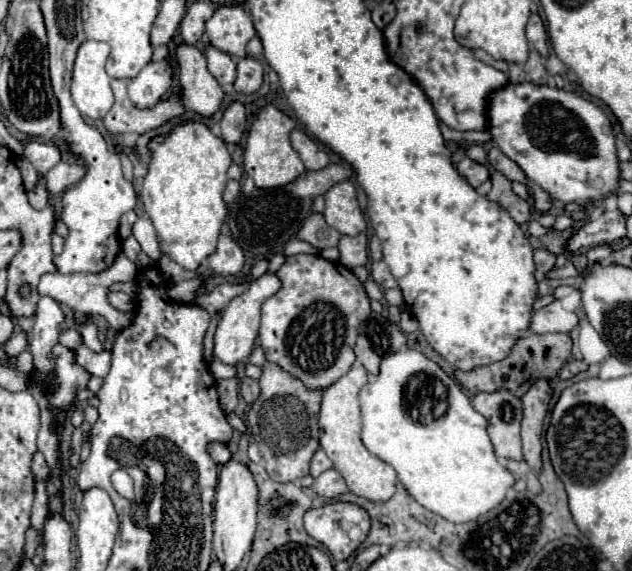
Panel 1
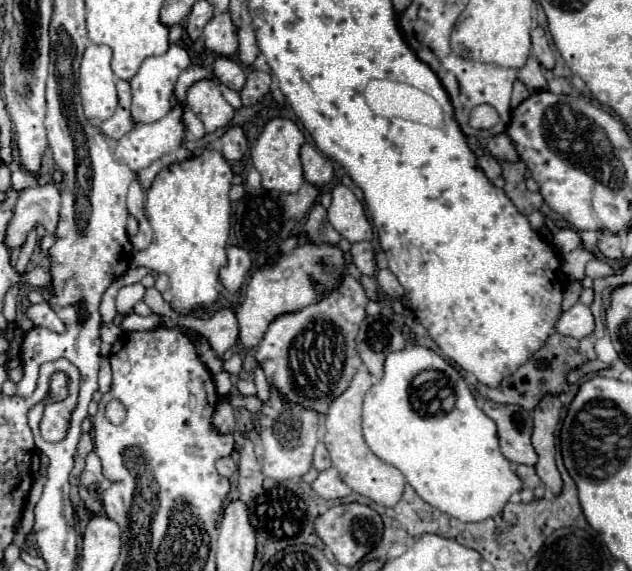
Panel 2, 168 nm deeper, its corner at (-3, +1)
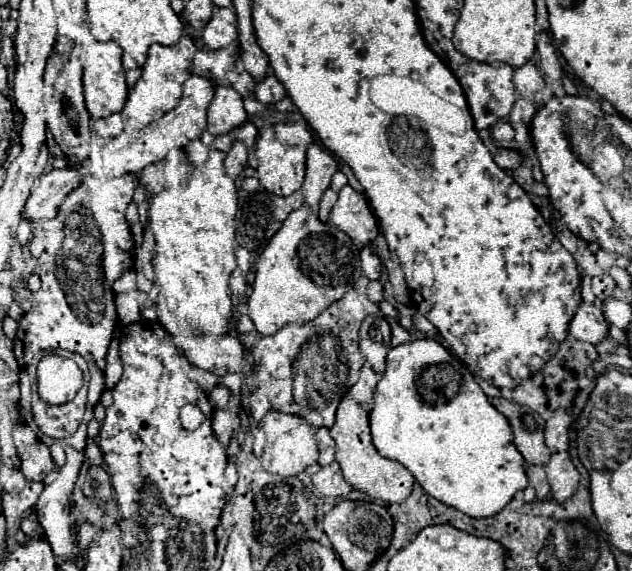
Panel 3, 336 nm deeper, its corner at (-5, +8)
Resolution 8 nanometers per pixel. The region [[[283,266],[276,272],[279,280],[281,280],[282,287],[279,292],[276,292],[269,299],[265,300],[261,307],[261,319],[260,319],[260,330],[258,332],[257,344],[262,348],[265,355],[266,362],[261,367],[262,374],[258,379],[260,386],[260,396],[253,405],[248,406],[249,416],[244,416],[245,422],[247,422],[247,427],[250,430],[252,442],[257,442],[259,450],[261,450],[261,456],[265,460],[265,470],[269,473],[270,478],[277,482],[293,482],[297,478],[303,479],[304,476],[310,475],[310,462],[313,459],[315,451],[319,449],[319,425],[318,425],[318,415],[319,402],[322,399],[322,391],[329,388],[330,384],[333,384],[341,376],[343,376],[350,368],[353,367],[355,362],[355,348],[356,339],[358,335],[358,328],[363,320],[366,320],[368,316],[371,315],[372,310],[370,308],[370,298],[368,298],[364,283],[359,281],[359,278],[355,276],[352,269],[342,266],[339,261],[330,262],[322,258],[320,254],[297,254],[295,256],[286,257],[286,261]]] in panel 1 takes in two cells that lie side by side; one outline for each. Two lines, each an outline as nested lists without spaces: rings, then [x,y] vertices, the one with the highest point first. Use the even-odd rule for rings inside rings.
[[[302,253],[295,256],[286,257],[286,261],[284,263],[285,264],[283,264],[283,266],[281,266],[276,272],[279,280],[281,280],[282,283],[281,289],[279,289],[279,292],[276,292],[276,294],[269,297],[269,299],[265,300],[265,303],[263,303],[261,307],[260,330],[258,332],[257,344],[260,348],[262,348],[266,361],[277,364],[277,366],[281,367],[283,371],[287,372],[287,374],[301,381],[302,384],[305,385],[305,388],[308,388],[308,390],[325,391],[327,388],[329,388],[330,384],[333,384],[339,380],[341,376],[343,376],[350,368],[353,367],[353,363],[356,359],[353,349],[355,348],[356,344],[358,328],[361,325],[361,322],[366,320],[366,318],[372,313],[370,308],[370,298],[368,298],[365,292],[364,283],[362,284],[359,281],[359,278],[355,276],[355,274],[352,272],[352,269],[342,266],[339,261],[330,262],[329,260],[322,258],[320,254],[313,255]]]
[[[266,361],[261,367],[262,374],[258,379],[260,396],[253,405],[248,406],[249,416],[244,416],[247,427],[250,430],[252,442],[257,442],[261,456],[265,460],[265,470],[270,478],[277,482],[293,482],[297,478],[303,479],[310,475],[310,462],[315,451],[319,449],[319,402],[322,399],[322,391],[308,390],[297,378],[287,374],[281,367],[273,362]]]

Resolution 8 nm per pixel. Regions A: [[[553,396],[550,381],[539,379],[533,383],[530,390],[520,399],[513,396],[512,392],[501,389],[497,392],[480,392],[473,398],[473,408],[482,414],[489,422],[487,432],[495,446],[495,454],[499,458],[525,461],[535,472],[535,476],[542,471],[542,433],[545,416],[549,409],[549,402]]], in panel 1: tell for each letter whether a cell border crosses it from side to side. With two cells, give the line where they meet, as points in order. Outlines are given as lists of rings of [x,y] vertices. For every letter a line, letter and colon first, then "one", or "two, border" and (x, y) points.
A: two, border (521, 399), (522, 418), (519, 425), (519, 434), (524, 460)

